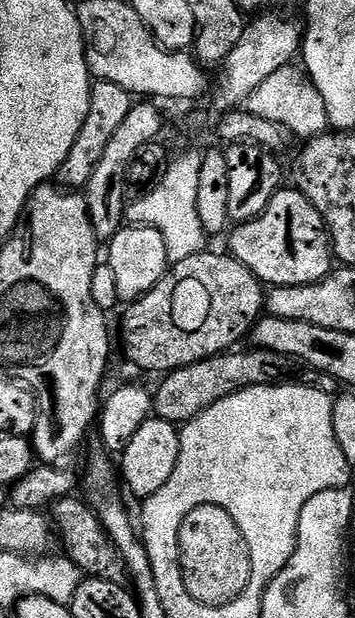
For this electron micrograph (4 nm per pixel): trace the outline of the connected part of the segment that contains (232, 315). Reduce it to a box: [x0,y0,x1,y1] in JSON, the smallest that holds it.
[123,251,265,375]

